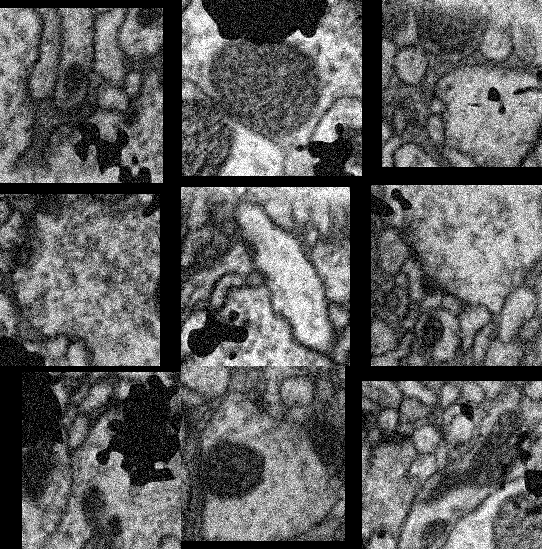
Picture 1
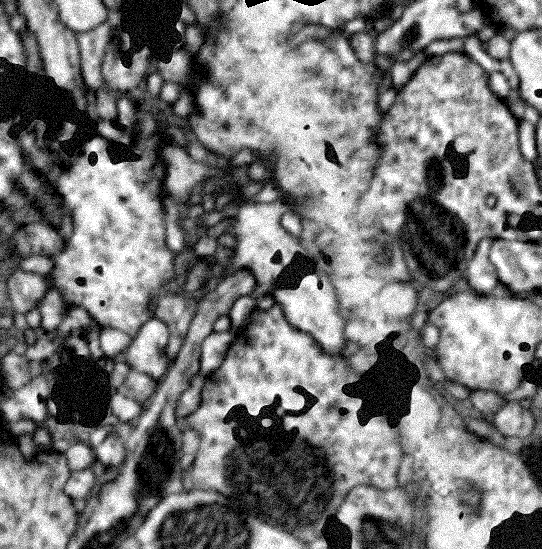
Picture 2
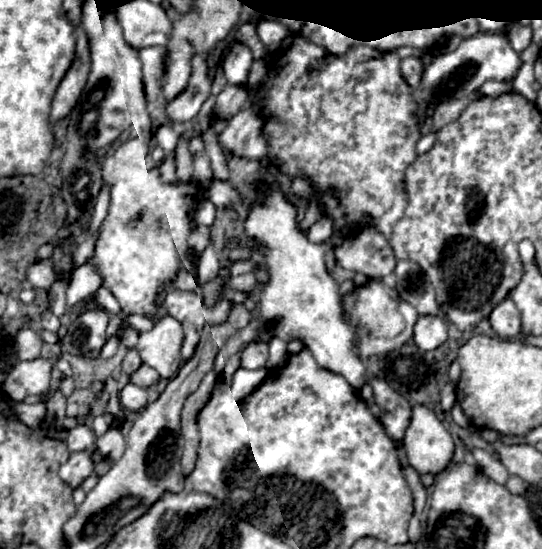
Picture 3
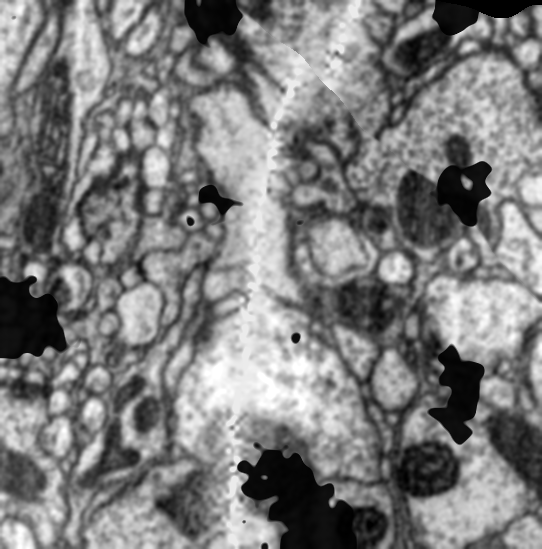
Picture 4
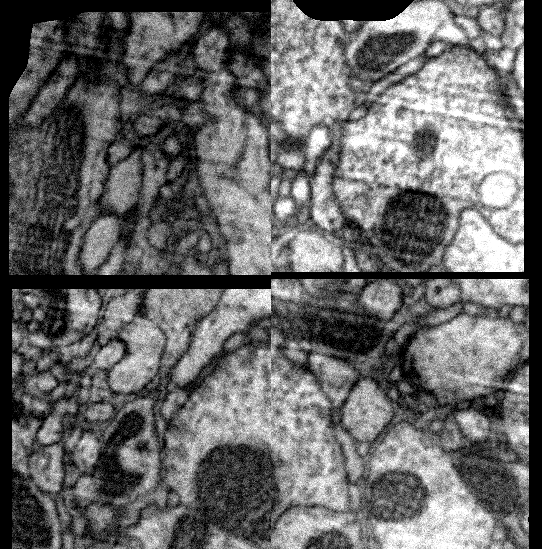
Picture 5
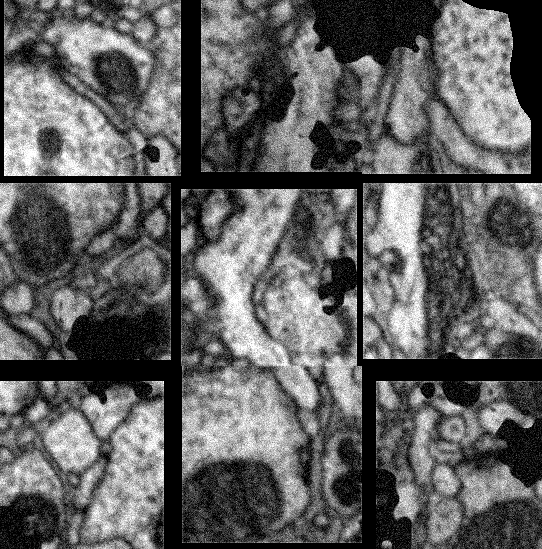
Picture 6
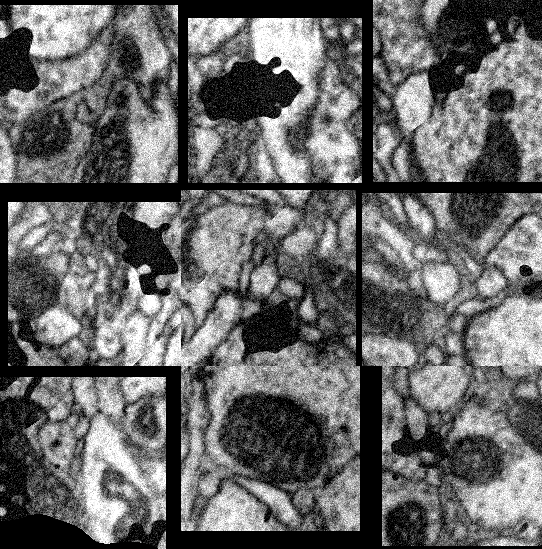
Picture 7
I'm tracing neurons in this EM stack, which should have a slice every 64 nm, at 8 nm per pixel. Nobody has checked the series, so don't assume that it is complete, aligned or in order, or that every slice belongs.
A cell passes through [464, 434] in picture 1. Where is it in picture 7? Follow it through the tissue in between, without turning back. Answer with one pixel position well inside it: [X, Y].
[104, 453]

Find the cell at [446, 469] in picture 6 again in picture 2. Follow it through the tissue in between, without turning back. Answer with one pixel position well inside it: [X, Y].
[79, 456]

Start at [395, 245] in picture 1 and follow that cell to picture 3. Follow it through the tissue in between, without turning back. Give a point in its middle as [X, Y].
[41, 272]

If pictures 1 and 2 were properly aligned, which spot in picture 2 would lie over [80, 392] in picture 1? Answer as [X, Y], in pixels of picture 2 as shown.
[391, 48]

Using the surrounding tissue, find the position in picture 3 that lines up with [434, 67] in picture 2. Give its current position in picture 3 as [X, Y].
[485, 104]

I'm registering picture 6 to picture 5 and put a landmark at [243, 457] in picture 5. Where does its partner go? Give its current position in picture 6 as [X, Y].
[235, 467]

